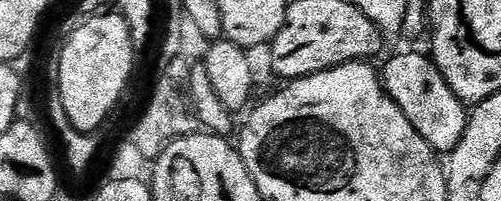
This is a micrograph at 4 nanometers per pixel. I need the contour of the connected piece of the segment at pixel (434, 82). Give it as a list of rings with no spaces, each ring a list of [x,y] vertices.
[[[400,53],[392,57],[382,65],[382,80],[384,89],[394,99],[394,103],[410,119],[414,131],[426,139],[430,148],[436,150],[437,154],[447,155],[458,147],[458,139],[466,131],[469,110],[464,102],[450,91],[446,79],[438,71],[435,61],[431,56],[420,53]]]

